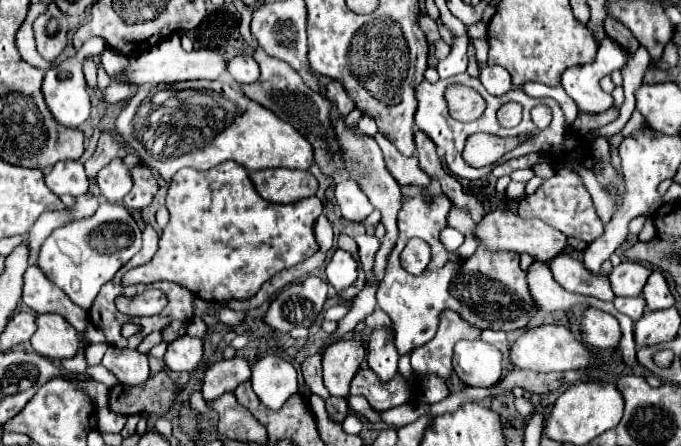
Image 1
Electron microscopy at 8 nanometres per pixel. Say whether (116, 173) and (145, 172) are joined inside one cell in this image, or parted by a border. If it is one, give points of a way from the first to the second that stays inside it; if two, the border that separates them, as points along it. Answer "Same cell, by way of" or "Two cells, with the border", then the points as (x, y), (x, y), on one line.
Two cells, with the border (122, 205), (123, 199), (127, 196), (127, 193), (129, 193), (129, 191), (131, 191), (131, 189), (133, 188), (130, 170)

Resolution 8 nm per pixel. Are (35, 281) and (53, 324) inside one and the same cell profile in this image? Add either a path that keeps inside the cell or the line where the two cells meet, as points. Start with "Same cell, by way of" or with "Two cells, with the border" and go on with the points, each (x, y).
Two cells, with the border (36, 314), (62, 315), (80, 334), (82, 334)

